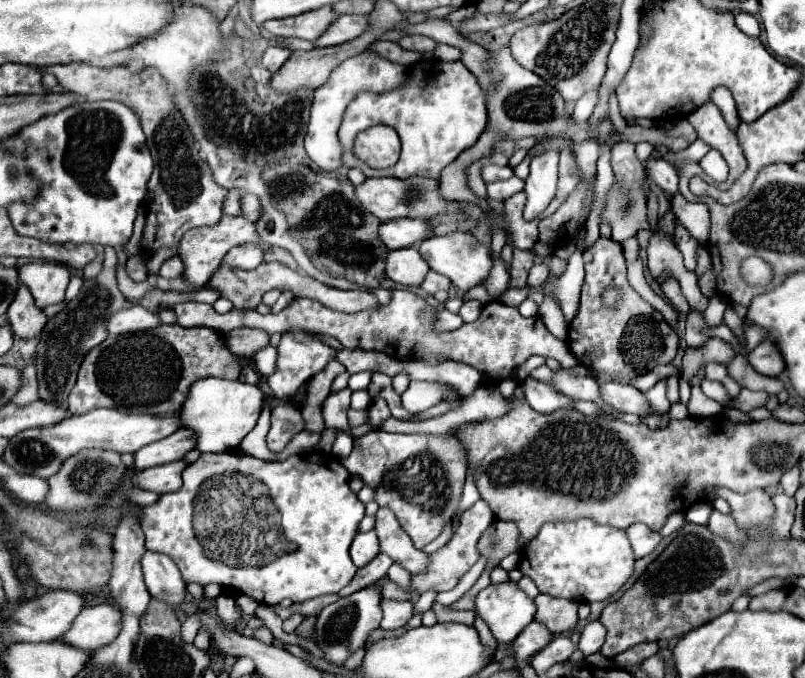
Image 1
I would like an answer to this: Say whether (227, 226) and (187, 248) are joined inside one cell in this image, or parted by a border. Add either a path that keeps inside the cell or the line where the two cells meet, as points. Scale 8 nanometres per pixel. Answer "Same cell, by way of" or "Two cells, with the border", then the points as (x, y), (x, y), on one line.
Same cell, by way of (205, 240)

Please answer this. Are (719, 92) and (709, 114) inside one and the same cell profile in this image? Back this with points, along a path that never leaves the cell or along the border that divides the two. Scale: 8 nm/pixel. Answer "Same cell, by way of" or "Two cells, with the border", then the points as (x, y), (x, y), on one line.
Two cells, with the border (711, 102), (717, 105), (718, 109), (722, 112), (730, 131), (736, 131)

